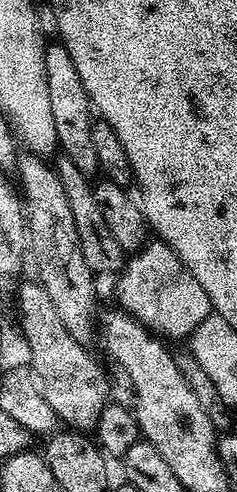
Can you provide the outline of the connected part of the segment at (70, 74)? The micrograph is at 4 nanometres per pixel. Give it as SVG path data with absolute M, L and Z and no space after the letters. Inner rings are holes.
M62 44L54 45L48 45L45 49L45 80L49 84L49 105L53 111L53 128L57 131L58 149L62 157L73 160L73 168L77 168L77 172L95 176L99 174L99 165L91 127L93 107L81 84L81 76L77 76L77 68L73 68L69 52Z

